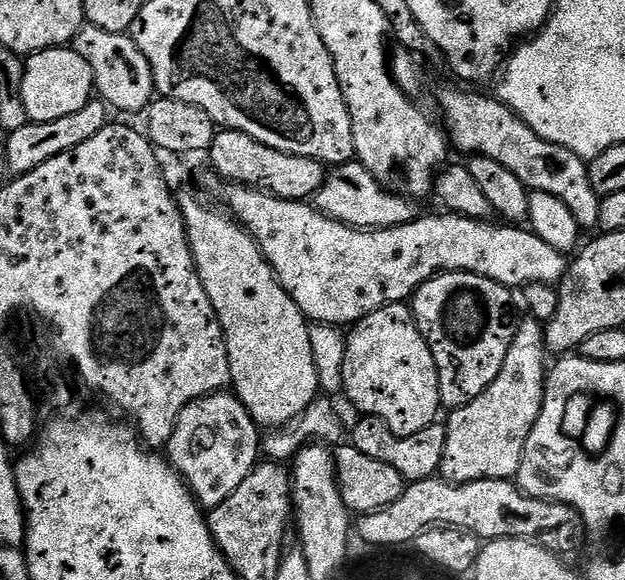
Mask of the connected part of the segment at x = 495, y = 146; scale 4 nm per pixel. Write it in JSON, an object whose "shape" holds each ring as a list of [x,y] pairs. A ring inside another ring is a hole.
{"shape":[[[458,88],[443,90],[442,112],[446,115],[444,128],[449,143],[466,152],[467,157],[487,156],[492,158],[492,162],[500,162],[500,166],[512,170],[512,174],[516,174],[516,178],[520,178],[526,188],[560,198],[560,202],[572,210],[579,229],[597,229],[600,198],[596,190],[592,190],[587,161],[572,154],[572,150],[564,146],[540,138],[540,134],[529,128],[507,104],[490,96],[481,96],[478,92],[461,92]]]}

